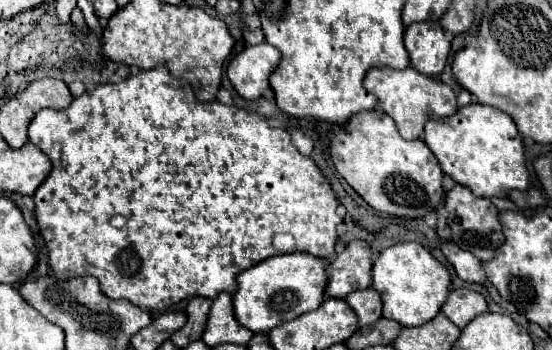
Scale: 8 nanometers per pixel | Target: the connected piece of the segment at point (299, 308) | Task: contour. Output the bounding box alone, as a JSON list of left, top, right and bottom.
[233,252,329,332]

